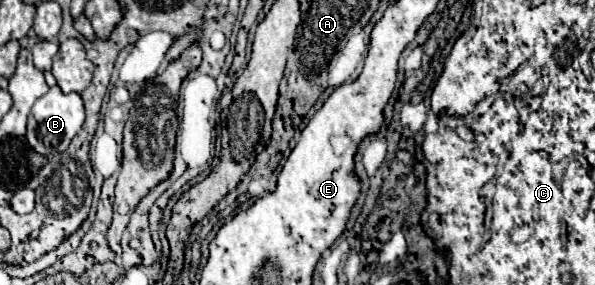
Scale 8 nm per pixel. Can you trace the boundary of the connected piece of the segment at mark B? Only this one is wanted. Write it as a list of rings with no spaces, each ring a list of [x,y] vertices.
[[[58,86],[50,88],[48,94],[36,100],[28,118],[28,142],[38,154],[52,154],[52,152],[66,152],[72,138],[84,124],[84,104],[80,94],[64,94]]]

